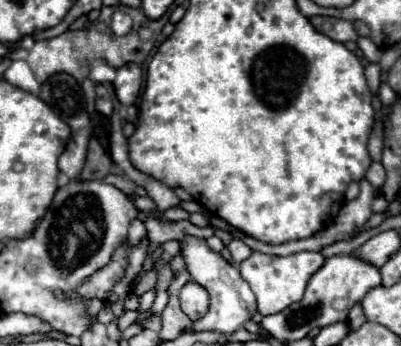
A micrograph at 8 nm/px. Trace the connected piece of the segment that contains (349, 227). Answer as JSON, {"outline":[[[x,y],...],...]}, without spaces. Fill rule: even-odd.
{"outline":[[[362,178],[360,180],[360,194],[354,200],[346,202],[342,206],[340,214],[336,216],[336,220],[330,226],[326,226],[320,234],[314,234],[314,236],[304,238],[304,240],[296,240],[296,242],[286,242],[286,244],[280,244],[280,246],[266,244],[266,242],[260,242],[256,238],[250,238],[250,236],[242,236],[240,240],[246,246],[250,246],[252,250],[272,254],[272,256],[288,256],[288,254],[302,252],[302,250],[320,252],[324,246],[328,246],[332,242],[352,240],[364,228],[364,224],[372,216],[370,204],[372,204],[374,196],[376,196],[374,186],[366,178]]]}

